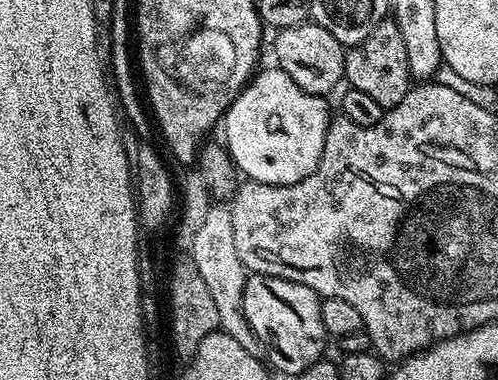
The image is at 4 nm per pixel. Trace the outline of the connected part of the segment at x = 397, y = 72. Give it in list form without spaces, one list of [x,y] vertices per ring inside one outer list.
[[[394,18],[381,20],[363,43],[346,48],[343,77],[350,86],[361,89],[361,93],[373,97],[373,101],[385,109],[399,104],[401,97],[411,90],[413,80],[409,73],[409,57],[405,57],[405,40],[401,38],[401,29],[397,29]]]

